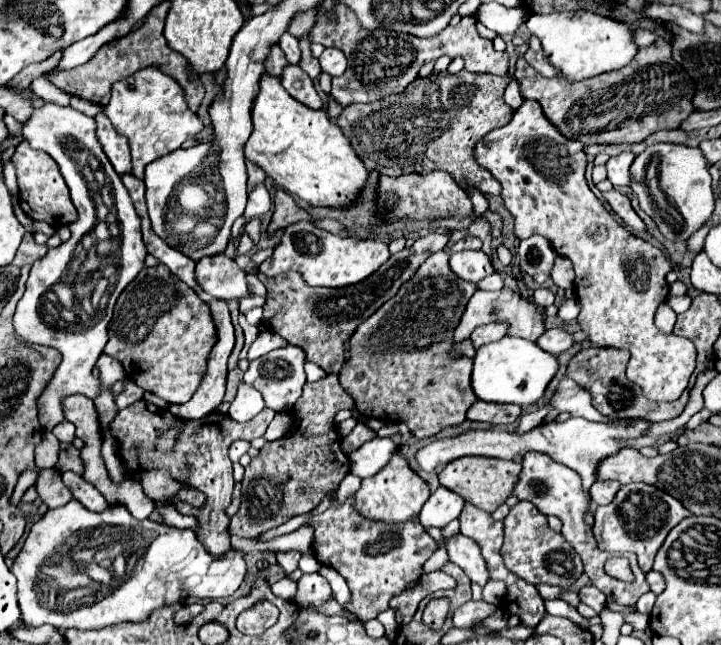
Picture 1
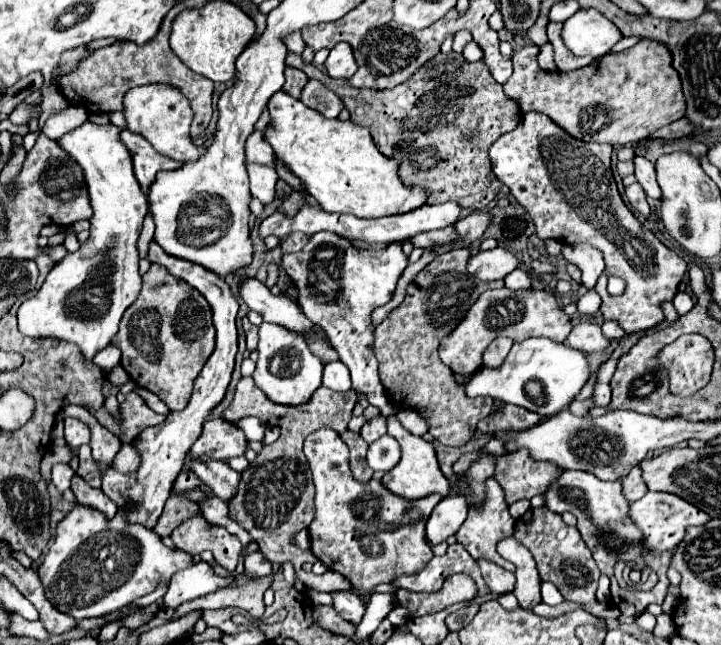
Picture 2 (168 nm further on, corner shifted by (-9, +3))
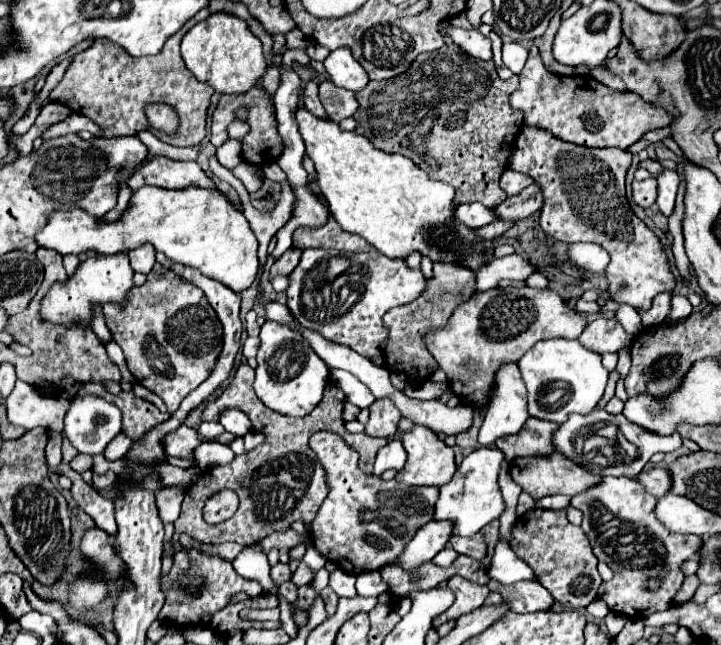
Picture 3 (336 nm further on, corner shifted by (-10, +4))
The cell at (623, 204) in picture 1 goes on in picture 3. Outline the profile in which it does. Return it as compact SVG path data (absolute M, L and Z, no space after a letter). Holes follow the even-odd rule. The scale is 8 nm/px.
M649 176L643 182L633 182L633 200L637 206L641 208L649 208L655 204L657 198L657 180L653 176Z

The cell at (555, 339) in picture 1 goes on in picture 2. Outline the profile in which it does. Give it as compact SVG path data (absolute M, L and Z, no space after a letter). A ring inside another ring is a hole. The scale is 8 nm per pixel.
M578 323L572 327L566 345L570 345L572 349L584 351L584 353L596 353L596 351L604 351L608 347L610 339L606 339L600 331L600 325L596 323Z

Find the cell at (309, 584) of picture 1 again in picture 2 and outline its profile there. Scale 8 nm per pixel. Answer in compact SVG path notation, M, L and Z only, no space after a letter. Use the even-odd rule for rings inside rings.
M332 591L330 593L332 597L332 607L336 609L336 613L340 617L344 617L346 621L352 621L352 623L360 623L364 611L366 611L366 605L358 599L358 595L350 593L350 591Z

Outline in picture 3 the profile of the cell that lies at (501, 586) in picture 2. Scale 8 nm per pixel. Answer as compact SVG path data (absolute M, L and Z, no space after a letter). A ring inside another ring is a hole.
M491 580L489 588L499 592L509 602L511 610L517 614L529 614L541 610L549 612L551 606L555 604L555 598L551 598L551 594L543 590L543 586L539 586L539 582L535 580L521 580L509 586Z

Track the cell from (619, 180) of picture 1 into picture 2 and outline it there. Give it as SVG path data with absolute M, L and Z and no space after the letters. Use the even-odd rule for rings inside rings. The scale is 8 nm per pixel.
M636 155L636 157L632 159L632 163L634 163L634 177L636 177L636 181L642 185L644 193L646 193L648 197L660 199L658 183L654 181L654 165L652 165L646 157L642 157L642 155Z

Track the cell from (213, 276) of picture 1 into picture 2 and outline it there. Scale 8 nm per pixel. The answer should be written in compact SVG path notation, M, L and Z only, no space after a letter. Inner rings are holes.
M244 277L238 285L238 295L250 309L262 313L264 321L268 323L280 323L290 331L312 329L310 319L306 319L292 299L284 299L284 295L274 297L270 289L256 277Z

